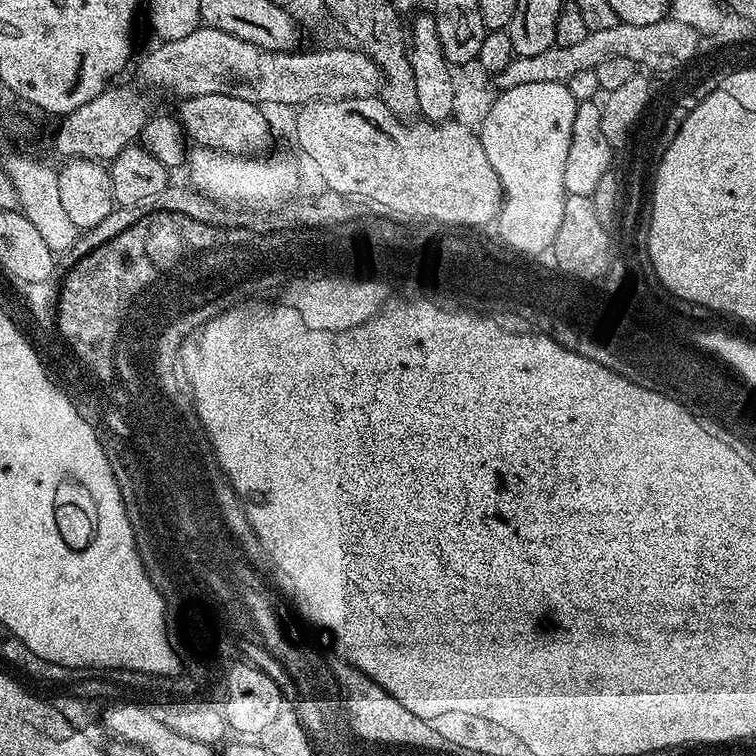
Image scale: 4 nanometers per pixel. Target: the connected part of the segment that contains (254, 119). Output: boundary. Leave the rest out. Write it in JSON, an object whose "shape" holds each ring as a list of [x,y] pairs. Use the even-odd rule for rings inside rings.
{"shape":[[[202,94],[189,96],[179,101],[178,119],[189,137],[196,139],[197,145],[226,152],[230,156],[255,157],[269,151],[272,128],[264,117],[265,109],[230,94]]]}

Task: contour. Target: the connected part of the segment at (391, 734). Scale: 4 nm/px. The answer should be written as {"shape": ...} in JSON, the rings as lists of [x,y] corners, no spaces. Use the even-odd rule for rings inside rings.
{"shape":[[[338,660],[334,662],[332,676],[344,695],[344,712],[348,715],[347,727],[350,732],[364,732],[364,736],[376,736],[372,743],[377,746],[401,744],[404,748],[425,748],[428,752],[449,751],[449,741],[442,733],[434,730],[432,723],[422,718],[412,718],[410,710],[406,710],[406,706],[402,706],[398,698],[382,690],[382,686],[378,686],[373,680],[368,680],[366,686],[354,688],[353,680],[344,672],[346,670],[343,663]]]}

